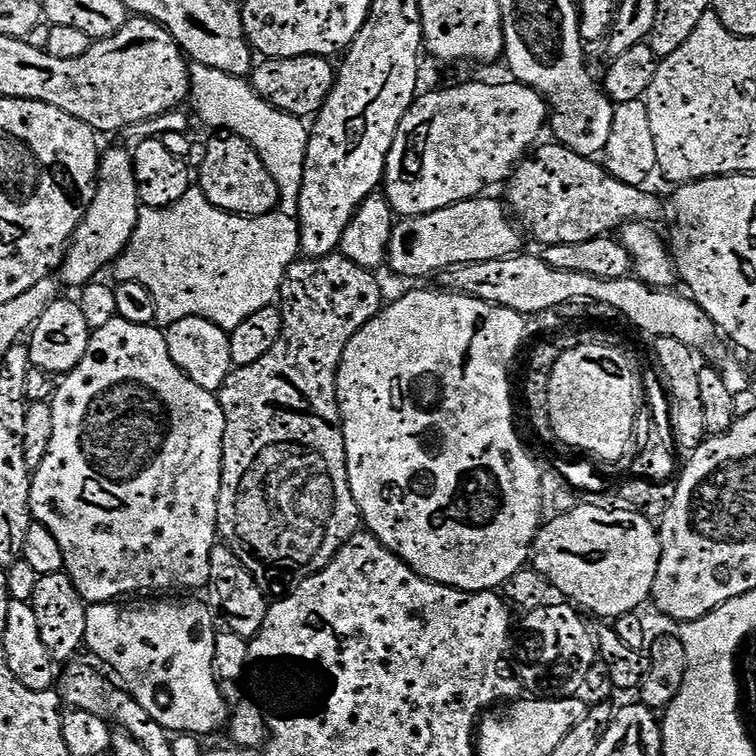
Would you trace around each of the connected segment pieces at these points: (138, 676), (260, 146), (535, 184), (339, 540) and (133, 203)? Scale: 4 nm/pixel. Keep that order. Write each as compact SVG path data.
M160 598L157 604L113 602L87 605L84 644L97 656L95 659L101 665L109 664L120 675L119 683L166 732L205 736L218 729L221 731L227 725L230 704L220 693L221 685L212 664L218 635L217 621L207 607L204 609L192 599L196 598Z
M193 63L189 69L189 85L190 100L196 103L201 122L216 128L212 130L227 130L231 135L250 142L250 146L262 158L266 170L270 170L270 178L278 182L278 211L287 216L299 217L309 125L301 117L286 114L263 100L247 79L218 69Z
M559 142L551 143L544 145L541 143L531 155L521 160L506 184L506 189L508 188L506 204L511 215L517 221L520 219L524 223L523 231L525 233L528 231L540 243L540 246L581 244L587 240L599 240L607 237L628 221L657 222L656 220L664 220L667 216L669 219L669 209L668 212L664 209L664 204L658 197L651 196L650 193L643 192L640 188L635 188L632 185L635 183L629 182L627 179L611 176L607 167L593 157L578 154Z
M339 251L332 252L328 256L297 259L295 264L288 267L280 287L279 299L284 300L284 304L282 303L284 329L278 342L274 342L274 346L270 346L270 350L266 350L266 354L262 354L258 362L250 362L250 366L241 368L233 367L218 393L222 414L226 418L226 430L224 431L224 453L222 454L224 465L222 466L222 486L218 494L216 530L219 539L244 563L248 573L255 580L260 581L265 589L280 588L283 584L295 586L308 576L316 576L328 567L328 563L338 555L343 544L361 531L360 507L354 502L354 494L350 490L348 481L344 433L337 427L340 421L340 403L336 397L336 375L350 338L354 338L354 334L358 334L358 330L362 330L362 326L366 326L366 322L370 322L379 314L380 309L385 307L386 303L378 288L378 282L375 281L375 276L373 269L358 266L358 262L350 262L350 258L346 258Z
M112 148L100 157L100 175L96 181L94 202L86 210L82 222L76 227L72 243L68 245L62 265L65 285L85 286L93 283L104 267L106 269L125 250L131 241L132 231L140 221L142 205L136 181L133 153L124 148Z

